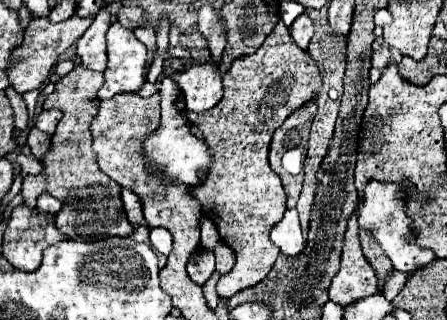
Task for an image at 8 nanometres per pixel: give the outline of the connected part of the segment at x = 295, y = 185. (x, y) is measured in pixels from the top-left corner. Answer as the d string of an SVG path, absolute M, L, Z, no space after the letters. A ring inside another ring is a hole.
M311 100L307 104L303 104L299 110L295 110L273 134L271 140L271 150L269 150L269 164L273 168L275 174L279 174L285 194L287 194L287 208L295 208L297 198L301 194L301 186L303 186L303 160L305 160L305 152L307 152L307 142L309 142L309 128L311 122L317 114L317 104Z

